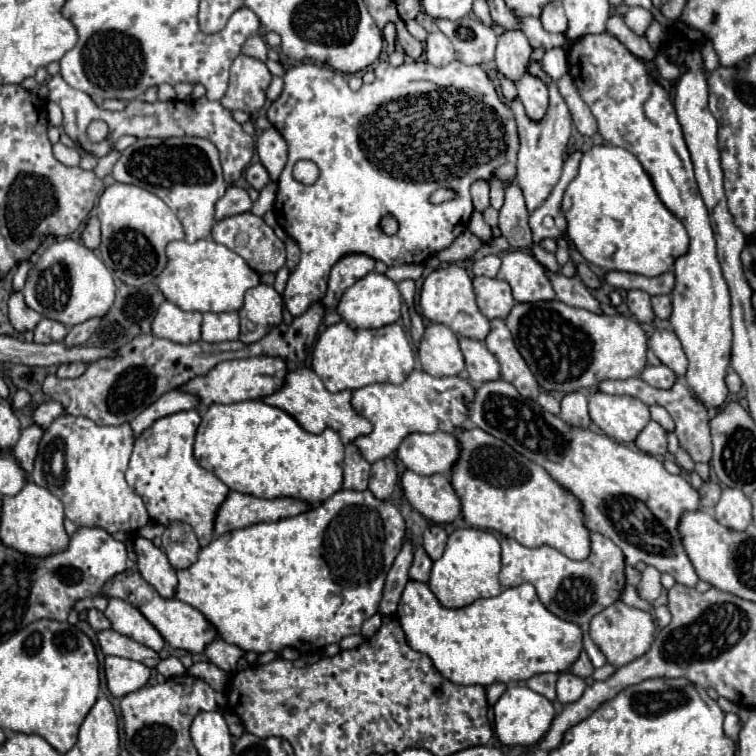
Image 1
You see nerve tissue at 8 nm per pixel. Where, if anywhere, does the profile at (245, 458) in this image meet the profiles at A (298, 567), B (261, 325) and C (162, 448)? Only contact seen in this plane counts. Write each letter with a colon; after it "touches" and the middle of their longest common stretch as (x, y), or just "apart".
A: touches (327, 498)
B: apart
C: touches (199, 463)

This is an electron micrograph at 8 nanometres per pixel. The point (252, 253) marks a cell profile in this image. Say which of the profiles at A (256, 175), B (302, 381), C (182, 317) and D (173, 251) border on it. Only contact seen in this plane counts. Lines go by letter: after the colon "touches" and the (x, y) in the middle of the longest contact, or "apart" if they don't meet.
A: apart
B: apart
C: apart
D: touches (237, 254)

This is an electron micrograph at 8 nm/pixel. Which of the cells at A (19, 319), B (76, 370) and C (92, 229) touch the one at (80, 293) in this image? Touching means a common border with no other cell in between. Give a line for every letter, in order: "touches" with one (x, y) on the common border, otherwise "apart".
A: touches (29, 306)
B: apart
C: touches (87, 247)

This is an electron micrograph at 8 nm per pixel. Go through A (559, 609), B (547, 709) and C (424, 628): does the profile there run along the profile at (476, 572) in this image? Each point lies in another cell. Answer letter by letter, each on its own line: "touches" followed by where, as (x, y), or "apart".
A: touches (500, 563)
B: apart
C: touches (460, 606)

